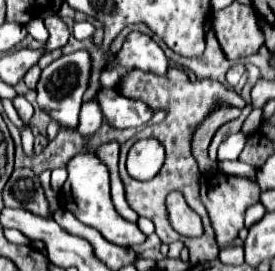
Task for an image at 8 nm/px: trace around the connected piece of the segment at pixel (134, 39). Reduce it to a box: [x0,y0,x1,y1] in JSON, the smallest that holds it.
[99,32,167,88]

